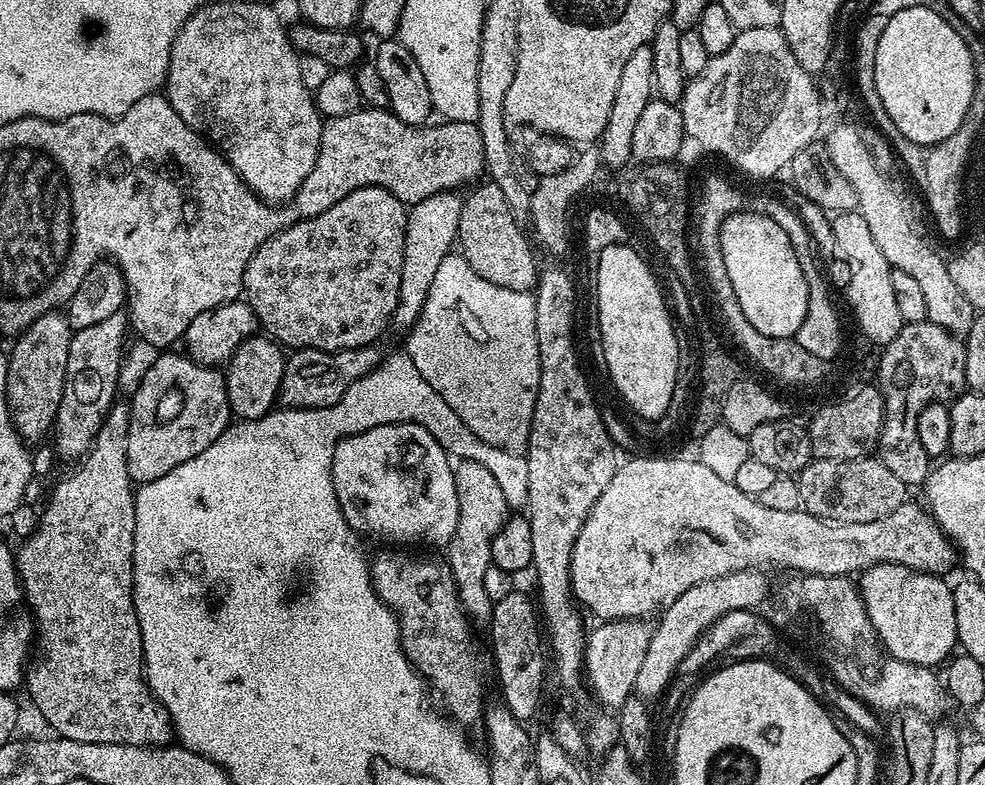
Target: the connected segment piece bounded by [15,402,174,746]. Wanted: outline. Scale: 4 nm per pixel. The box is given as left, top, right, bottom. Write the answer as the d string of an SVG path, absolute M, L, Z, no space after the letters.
M117 402L112 405L112 409L109 410L106 418L98 434L96 440L92 444L90 451L86 455L80 457L78 463L75 465L76 468L72 473L69 474L65 480L60 480L56 484L56 489L52 492L52 497L48 500L48 505L45 506L44 512L39 513L38 523L32 534L23 541L24 544L15 553L16 557L16 573L20 575L20 587L24 590L24 599L32 613L34 621L35 631L38 633L38 648L40 644L40 660L41 664L37 668L29 667L26 672L26 688L28 684L28 696L36 703L36 708L40 711L40 716L53 728L57 737L65 740L73 740L74 742L110 742L111 744L121 744L122 746L142 746L143 744L149 746L168 746L173 743L174 740L174 729L172 726L172 715L166 710L166 706L162 706L162 702L159 698L152 693L148 680L144 676L144 643L142 642L142 634L140 633L140 623L138 622L138 614L136 613L136 607L134 606L134 598L132 597L132 555L134 554L134 530L136 529L136 493L134 491L134 485L130 474L128 473L128 463L126 462L126 438L130 438L130 418L132 417L131 407L127 403Z

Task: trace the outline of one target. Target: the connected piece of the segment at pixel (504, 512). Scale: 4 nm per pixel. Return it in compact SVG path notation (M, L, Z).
M461 460L455 465L454 490L458 490L458 526L454 530L454 538L446 546L446 563L452 571L454 586L464 613L477 625L487 625L492 619L494 603L485 589L486 570L492 567L490 546L494 534L504 528L510 509L506 494L502 494L502 486L498 486L498 478L494 478L494 474L486 470L486 466L478 466L478 462L473 460Z

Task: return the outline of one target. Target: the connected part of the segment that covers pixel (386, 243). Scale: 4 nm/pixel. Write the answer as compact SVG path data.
M366 186L346 194L330 210L299 220L262 242L244 268L243 295L254 310L257 325L288 350L317 348L337 352L375 345L388 324L390 328L400 304L407 217L408 208L390 190Z

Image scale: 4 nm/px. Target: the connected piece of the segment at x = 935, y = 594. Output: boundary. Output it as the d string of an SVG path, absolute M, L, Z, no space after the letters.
M875 564L859 573L858 587L876 639L894 660L940 666L957 647L954 598L947 579L901 564Z

